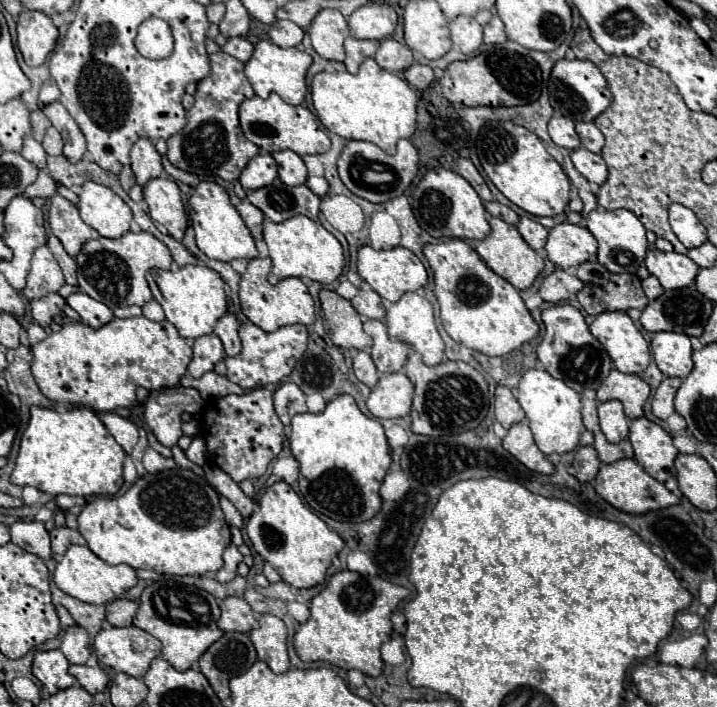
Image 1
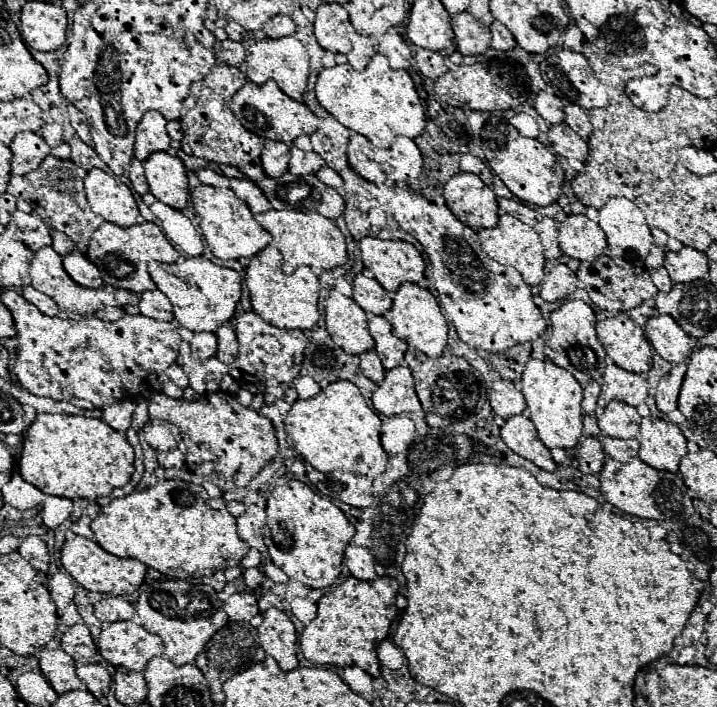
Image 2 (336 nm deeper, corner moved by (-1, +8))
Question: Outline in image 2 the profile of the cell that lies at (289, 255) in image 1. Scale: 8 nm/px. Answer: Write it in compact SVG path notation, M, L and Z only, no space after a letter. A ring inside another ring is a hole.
M267 209L265 213L259 213L257 223L273 237L273 247L281 251L283 255L283 271L291 273L301 265L313 267L313 269L333 269L343 265L347 259L347 243L337 225L331 219L325 219L317 213L301 213L291 209Z

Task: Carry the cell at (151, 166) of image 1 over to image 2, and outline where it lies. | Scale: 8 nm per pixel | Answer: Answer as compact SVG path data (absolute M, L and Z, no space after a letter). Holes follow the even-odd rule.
M147 111L137 127L135 159L143 163L151 153L167 151L169 145L171 145L171 139L165 133L165 119L157 111Z

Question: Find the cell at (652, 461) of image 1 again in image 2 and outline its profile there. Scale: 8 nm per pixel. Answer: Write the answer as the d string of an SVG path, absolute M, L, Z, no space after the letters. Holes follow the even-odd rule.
M653 417L643 419L637 439L641 443L639 457L647 465L661 471L675 473L681 457L687 453L685 449L687 439L681 433L681 429L671 421L653 419Z

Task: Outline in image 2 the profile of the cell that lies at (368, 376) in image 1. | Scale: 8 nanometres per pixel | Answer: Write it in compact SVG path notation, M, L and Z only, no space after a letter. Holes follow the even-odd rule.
M369 349L369 351L363 351L359 357L361 357L361 363L359 363L361 373L363 373L367 379L371 379L371 381L381 383L385 371L383 371L383 367L381 367L381 363L379 363L377 351L375 351L375 349Z

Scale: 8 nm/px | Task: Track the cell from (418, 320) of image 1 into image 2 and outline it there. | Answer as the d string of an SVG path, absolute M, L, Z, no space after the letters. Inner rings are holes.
M403 283L393 295L389 323L393 331L397 333L397 337L409 343L409 347L419 349L429 357L443 355L445 345L447 345L447 319L441 311L437 311L437 305L427 289L421 289L415 283Z

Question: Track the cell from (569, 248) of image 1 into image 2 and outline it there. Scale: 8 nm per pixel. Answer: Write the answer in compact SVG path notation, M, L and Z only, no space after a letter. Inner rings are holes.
M569 213L567 219L563 223L559 223L559 249L567 257L573 257L573 259L579 259L579 261L591 261L597 255L601 255L603 249L605 249L603 229L595 221L591 221L589 217L585 217L585 215Z

